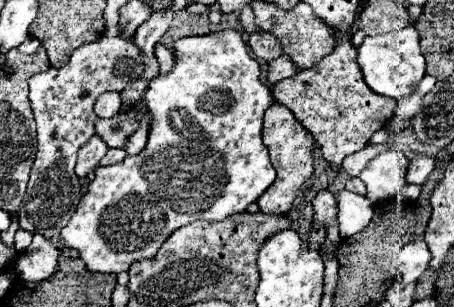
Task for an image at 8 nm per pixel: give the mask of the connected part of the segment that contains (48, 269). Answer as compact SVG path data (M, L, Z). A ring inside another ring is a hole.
M34 234L34 240L28 246L28 252L24 250L20 254L16 270L26 282L42 282L56 272L58 254L60 250L48 238Z

